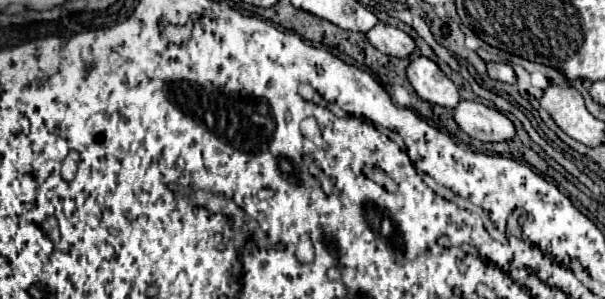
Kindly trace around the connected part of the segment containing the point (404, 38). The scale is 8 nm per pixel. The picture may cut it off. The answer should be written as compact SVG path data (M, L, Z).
M378 24L374 26L374 30L370 30L368 40L384 54L388 56L396 56L396 58L406 58L416 50L416 42L400 28L394 26L386 26L386 24Z

